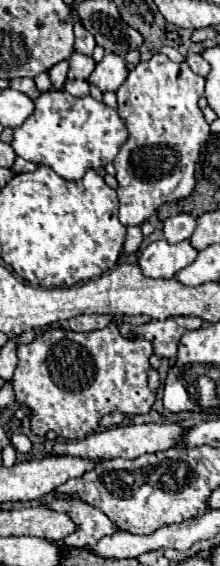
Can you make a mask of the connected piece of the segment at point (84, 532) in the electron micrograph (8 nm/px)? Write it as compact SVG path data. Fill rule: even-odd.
M65 495L59 499L51 499L45 503L45 507L51 511L65 513L77 525L77 529L65 539L65 545L69 547L91 549L101 537L113 535L117 531L115 523L103 511L91 507L89 503L83 503L79 495L71 495L71 497Z

